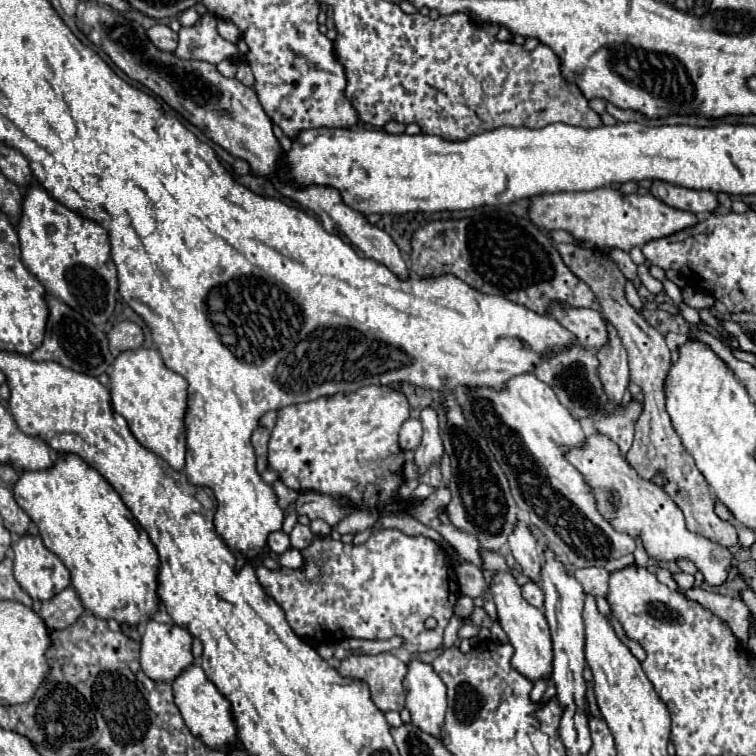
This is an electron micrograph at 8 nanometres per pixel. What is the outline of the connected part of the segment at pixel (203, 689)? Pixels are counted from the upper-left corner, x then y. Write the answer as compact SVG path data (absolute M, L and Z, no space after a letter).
M189 665L181 671L181 675L173 681L173 697L175 697L175 705L179 707L189 731L195 737L199 737L205 745L225 751L233 743L237 743L237 729L233 723L233 717L231 717L231 705L217 691L217 687L205 677L205 673L199 665Z

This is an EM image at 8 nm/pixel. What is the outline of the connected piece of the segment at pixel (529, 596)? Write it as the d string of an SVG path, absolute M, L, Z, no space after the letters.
M527 583L523 585L523 599L529 601L533 607L541 609L543 607L543 591L535 585L535 583Z

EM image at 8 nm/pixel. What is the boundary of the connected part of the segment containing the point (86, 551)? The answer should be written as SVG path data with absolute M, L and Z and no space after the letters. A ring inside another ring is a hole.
M59 453L53 467L43 471L23 471L19 481L13 485L13 497L39 529L45 547L53 551L71 571L71 583L85 609L97 617L115 619L127 625L139 625L153 617L159 607L157 549L103 475L99 475L79 455Z

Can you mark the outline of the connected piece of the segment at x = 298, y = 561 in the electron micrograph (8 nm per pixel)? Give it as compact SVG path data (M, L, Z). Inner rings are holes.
M290 548L281 555L277 555L271 550L268 552L269 556L276 560L281 567L289 569L299 569L303 566L303 557L300 551Z

